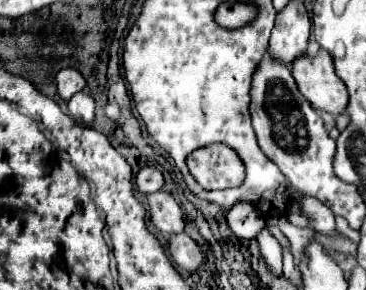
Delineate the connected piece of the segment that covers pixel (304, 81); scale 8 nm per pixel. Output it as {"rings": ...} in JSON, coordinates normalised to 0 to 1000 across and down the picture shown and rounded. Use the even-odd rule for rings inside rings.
{"rings":[[[877,176],[850,197],[828,190],[801,217],[801,266],[822,328],[872,383],[904,397],[943,390],[948,369],[948,300],[915,259],[910,203],[893,176]]]}

